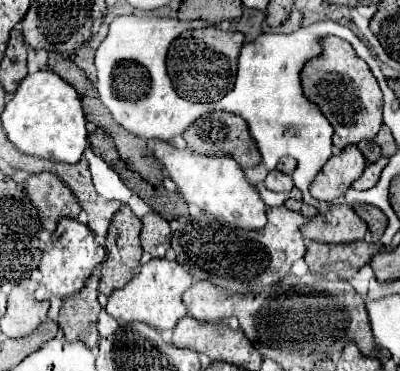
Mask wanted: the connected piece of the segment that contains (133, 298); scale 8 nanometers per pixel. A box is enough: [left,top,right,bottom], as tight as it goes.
[107,259,193,331]

